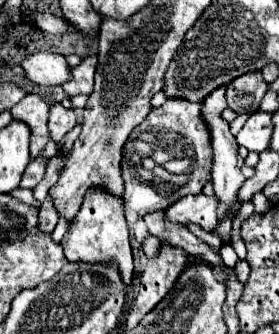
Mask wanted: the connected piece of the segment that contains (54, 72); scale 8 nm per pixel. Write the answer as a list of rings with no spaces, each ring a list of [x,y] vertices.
[[[35,52],[27,56],[21,64],[27,72],[27,78],[41,84],[41,86],[63,86],[71,76],[71,66],[67,64],[65,56],[53,52]]]

